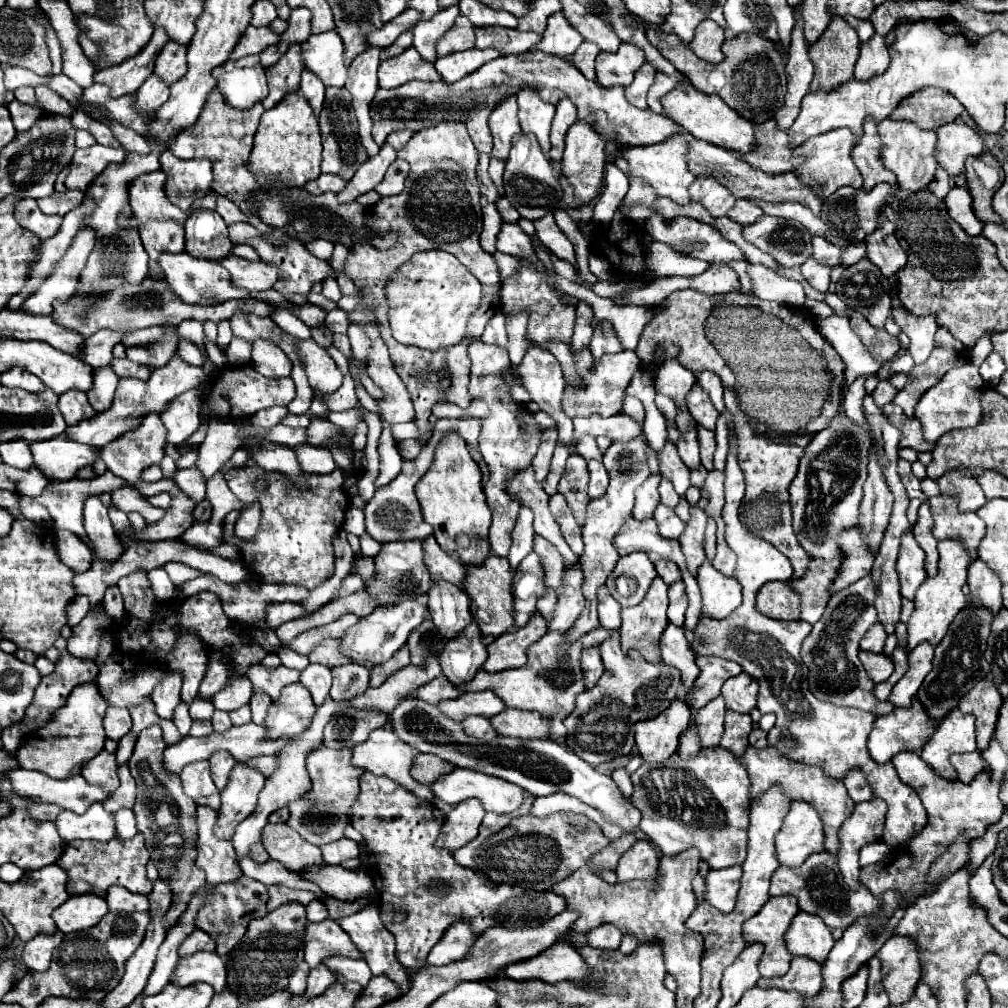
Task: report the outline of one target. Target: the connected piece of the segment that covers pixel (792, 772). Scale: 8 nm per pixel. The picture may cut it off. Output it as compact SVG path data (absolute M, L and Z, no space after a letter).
M748 747L746 753L742 755L742 765L746 765L748 773L750 773L750 781L752 781L752 787L750 787L750 797L754 793L762 793L766 789L770 789L770 785L778 783L778 785L784 785L786 789L786 795L792 799L792 801L808 801L812 803L818 813L822 813L822 821L824 821L824 833L826 833L826 839L824 839L824 847L828 853L838 853L838 845L840 845L840 839L838 839L838 831L842 827L842 823L850 817L850 813L854 811L854 803L852 799L848 797L842 781L834 781L832 777L828 777L818 765L808 765L808 763L798 763L798 761L792 761L788 759L786 755L782 755L776 747L766 747L766 749L754 749L754 747Z

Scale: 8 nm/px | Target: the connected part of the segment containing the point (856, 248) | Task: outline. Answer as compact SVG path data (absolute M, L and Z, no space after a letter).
M848 243L848 247L844 247L842 251L842 265L854 265L858 263L862 257L866 257L866 245L864 243Z

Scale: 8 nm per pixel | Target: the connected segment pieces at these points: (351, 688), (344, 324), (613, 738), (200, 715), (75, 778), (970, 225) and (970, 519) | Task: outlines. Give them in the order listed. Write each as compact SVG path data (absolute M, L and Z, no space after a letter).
M350 663L350 665L340 665L332 669L332 689L330 697L334 701L350 701L356 695L362 695L368 689L368 675L370 669Z
M338 307L327 314L324 324L334 334L346 334L350 325L348 314Z
M618 635L600 645L604 673L594 689L588 689L576 697L576 709L564 719L568 729L566 747L582 757L590 765L600 765L620 755L630 755L634 747L634 723L656 717L676 701L682 689L680 671L666 663L650 663L637 650L627 656L620 649Z
M198 697L194 699L194 703L190 705L190 717L194 721L210 721L214 713L214 705L210 701L198 701Z
M12 769L10 773L12 785L16 793L22 793L24 797L32 801L52 803L60 809L70 809L78 815L86 813L86 809L96 801L106 801L108 791L100 785L88 783L82 775L70 775L66 779L52 779L38 771L24 771L24 769Z
M954 187L944 199L948 215L968 233L978 235L982 231L982 221L978 221L970 209L970 193L966 193L966 187Z
M938 495L930 497L930 511L934 517L934 537L938 541L950 537L962 537L970 555L976 559L976 547L984 533L984 521L976 513L962 513L958 509L958 497L952 495Z

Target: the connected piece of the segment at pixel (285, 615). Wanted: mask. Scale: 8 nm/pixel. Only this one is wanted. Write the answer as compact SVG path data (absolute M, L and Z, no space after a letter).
M272 603L268 607L266 623L268 623L270 629L276 629L290 619L302 619L302 617L308 617L308 615L310 615L310 611L306 611L306 607L302 607L298 603L280 603L280 605Z

